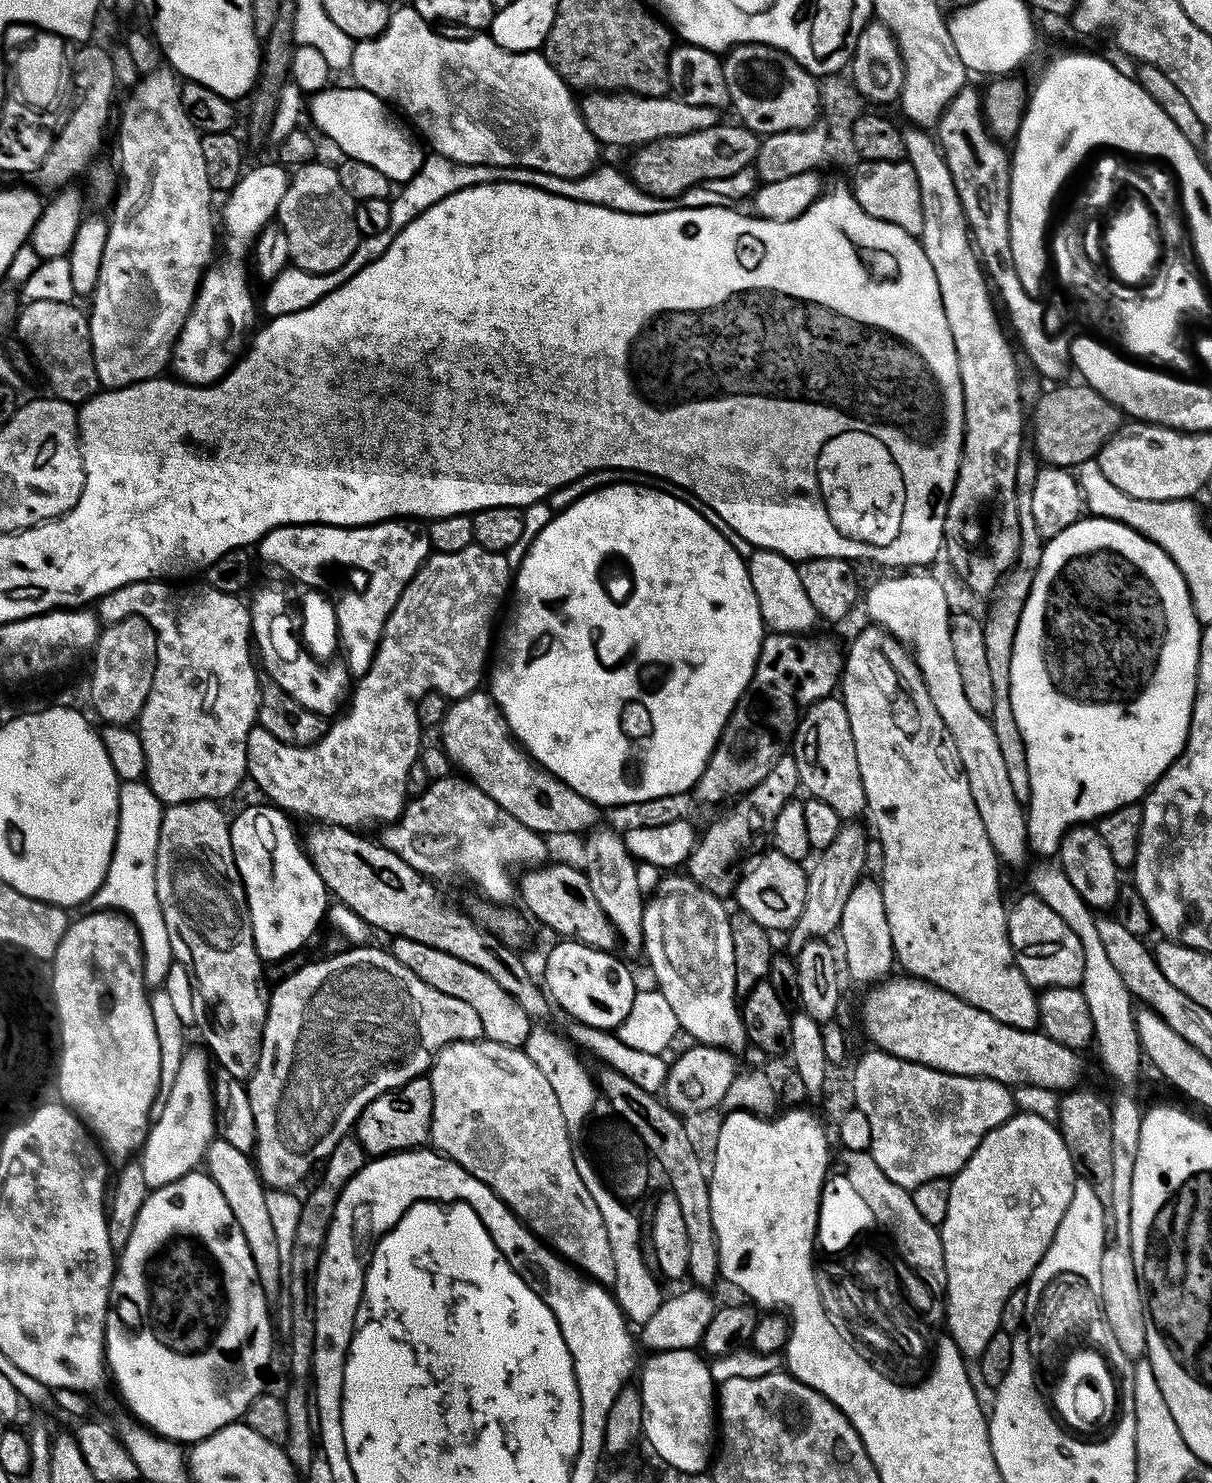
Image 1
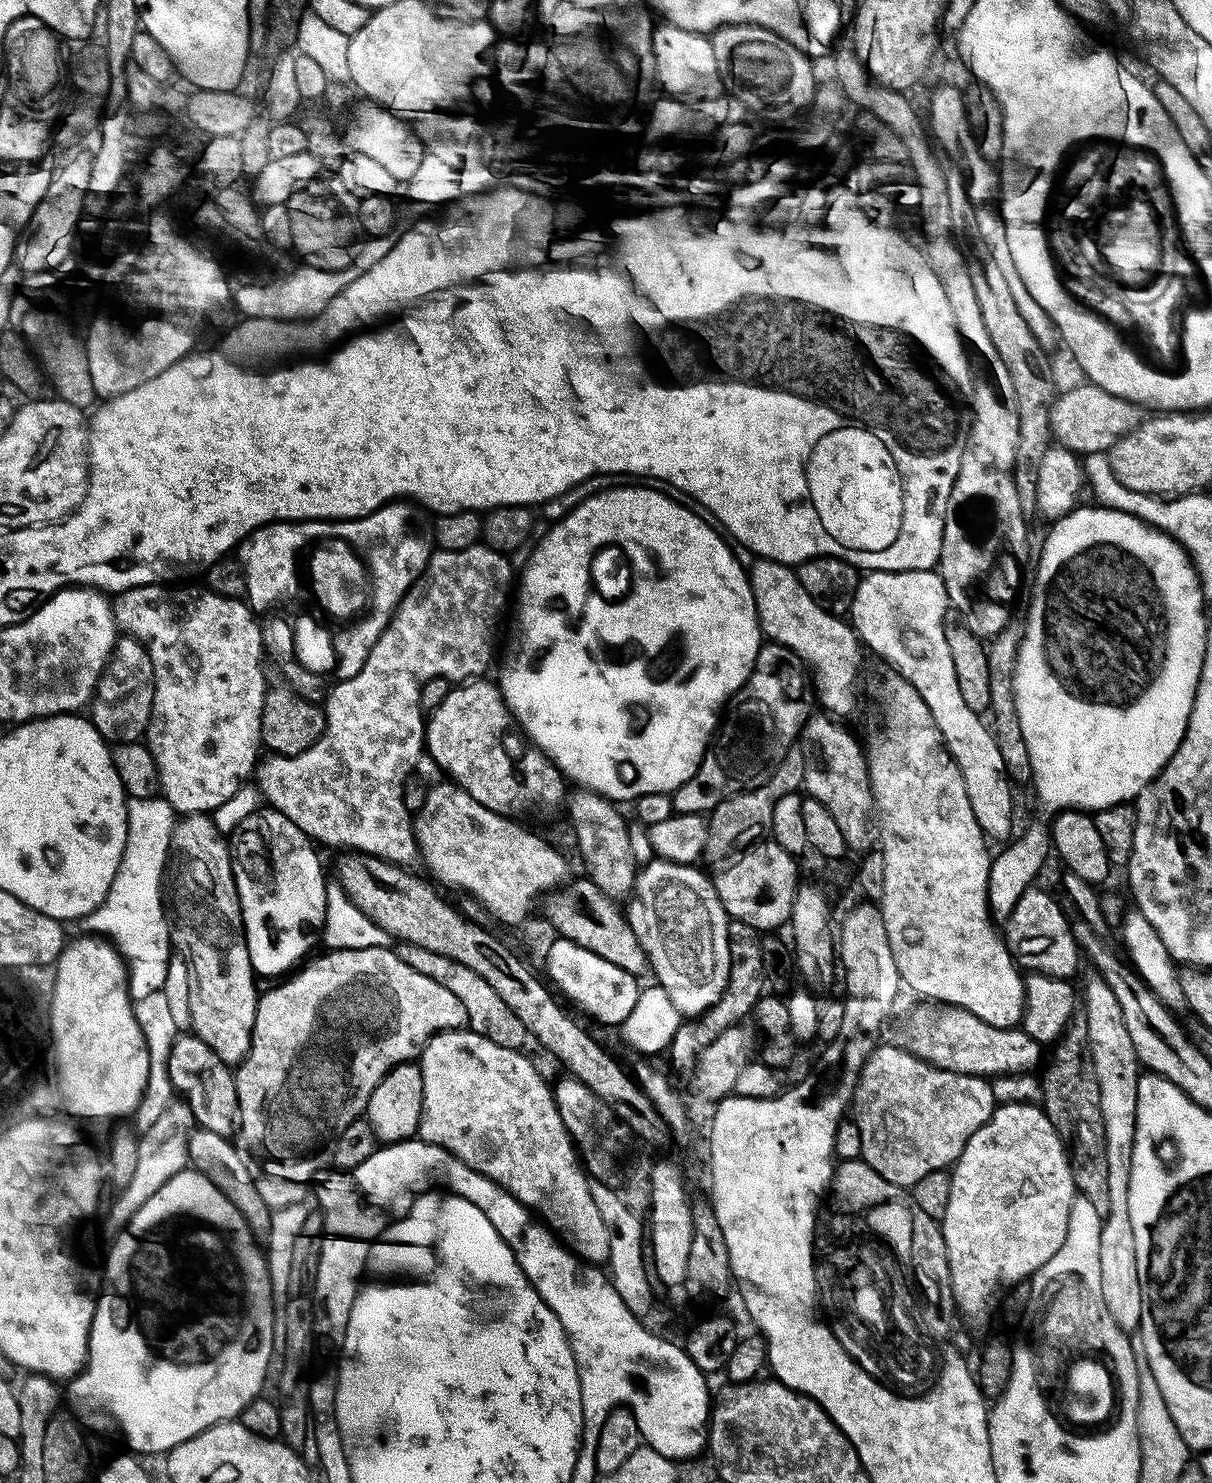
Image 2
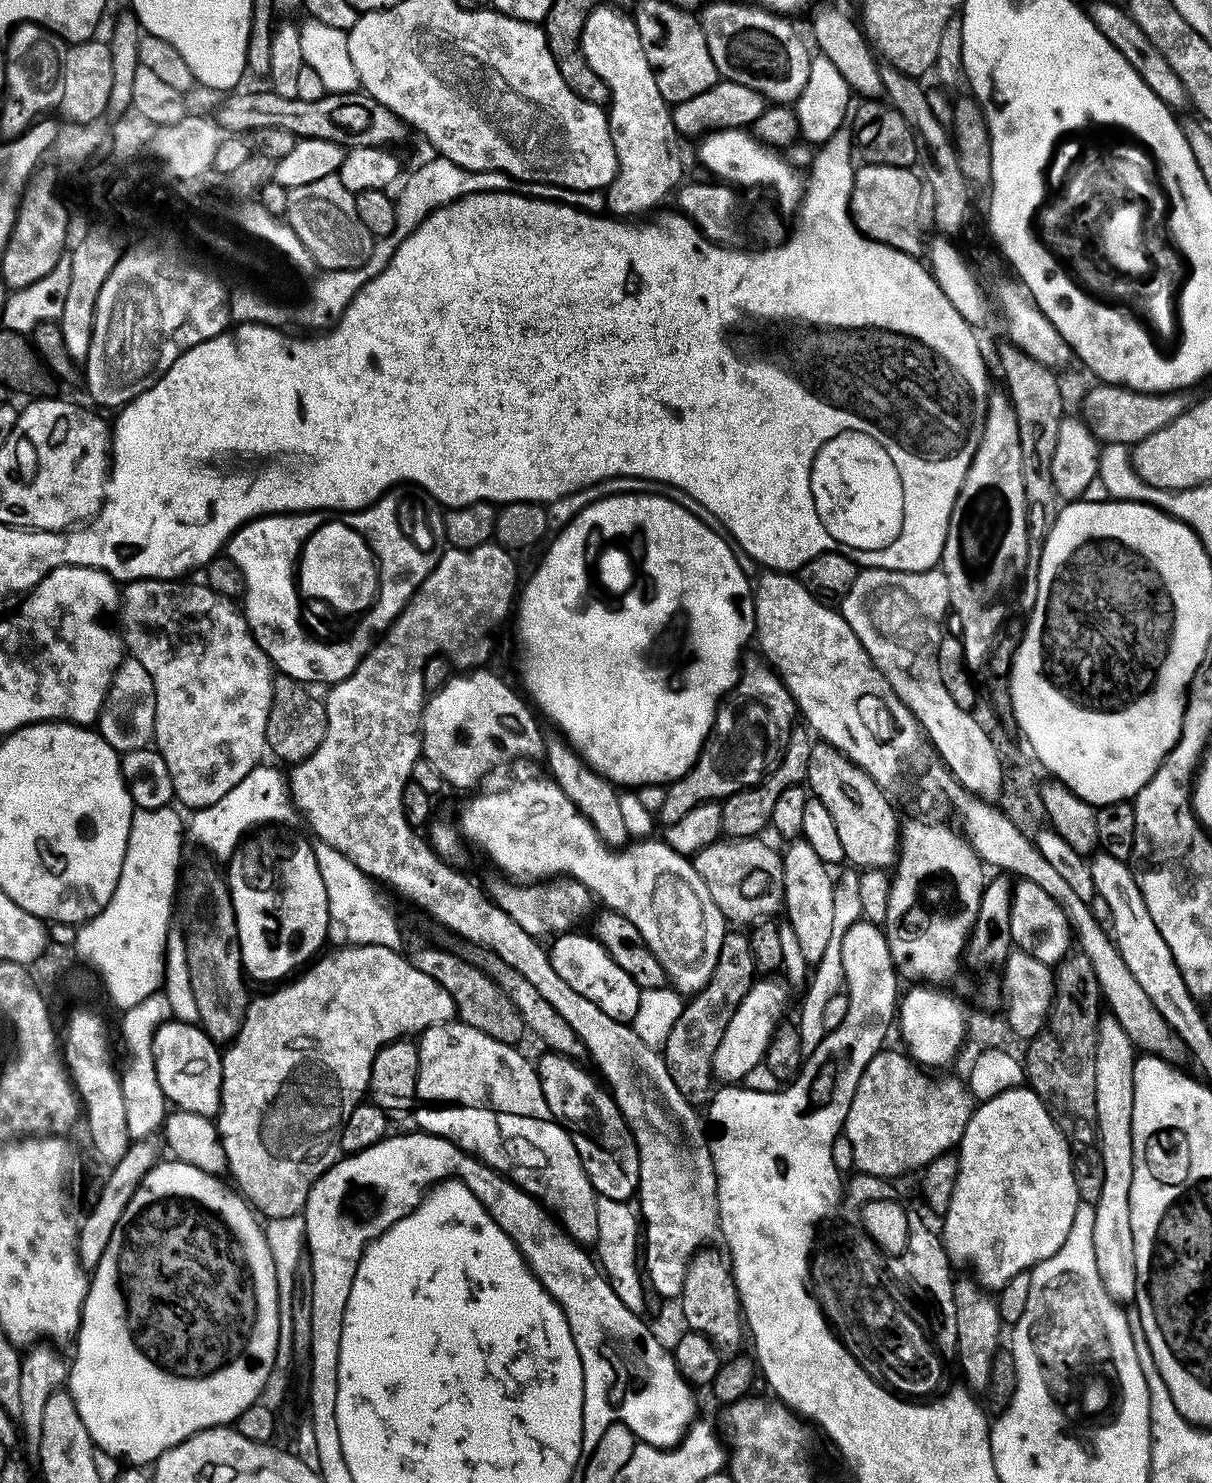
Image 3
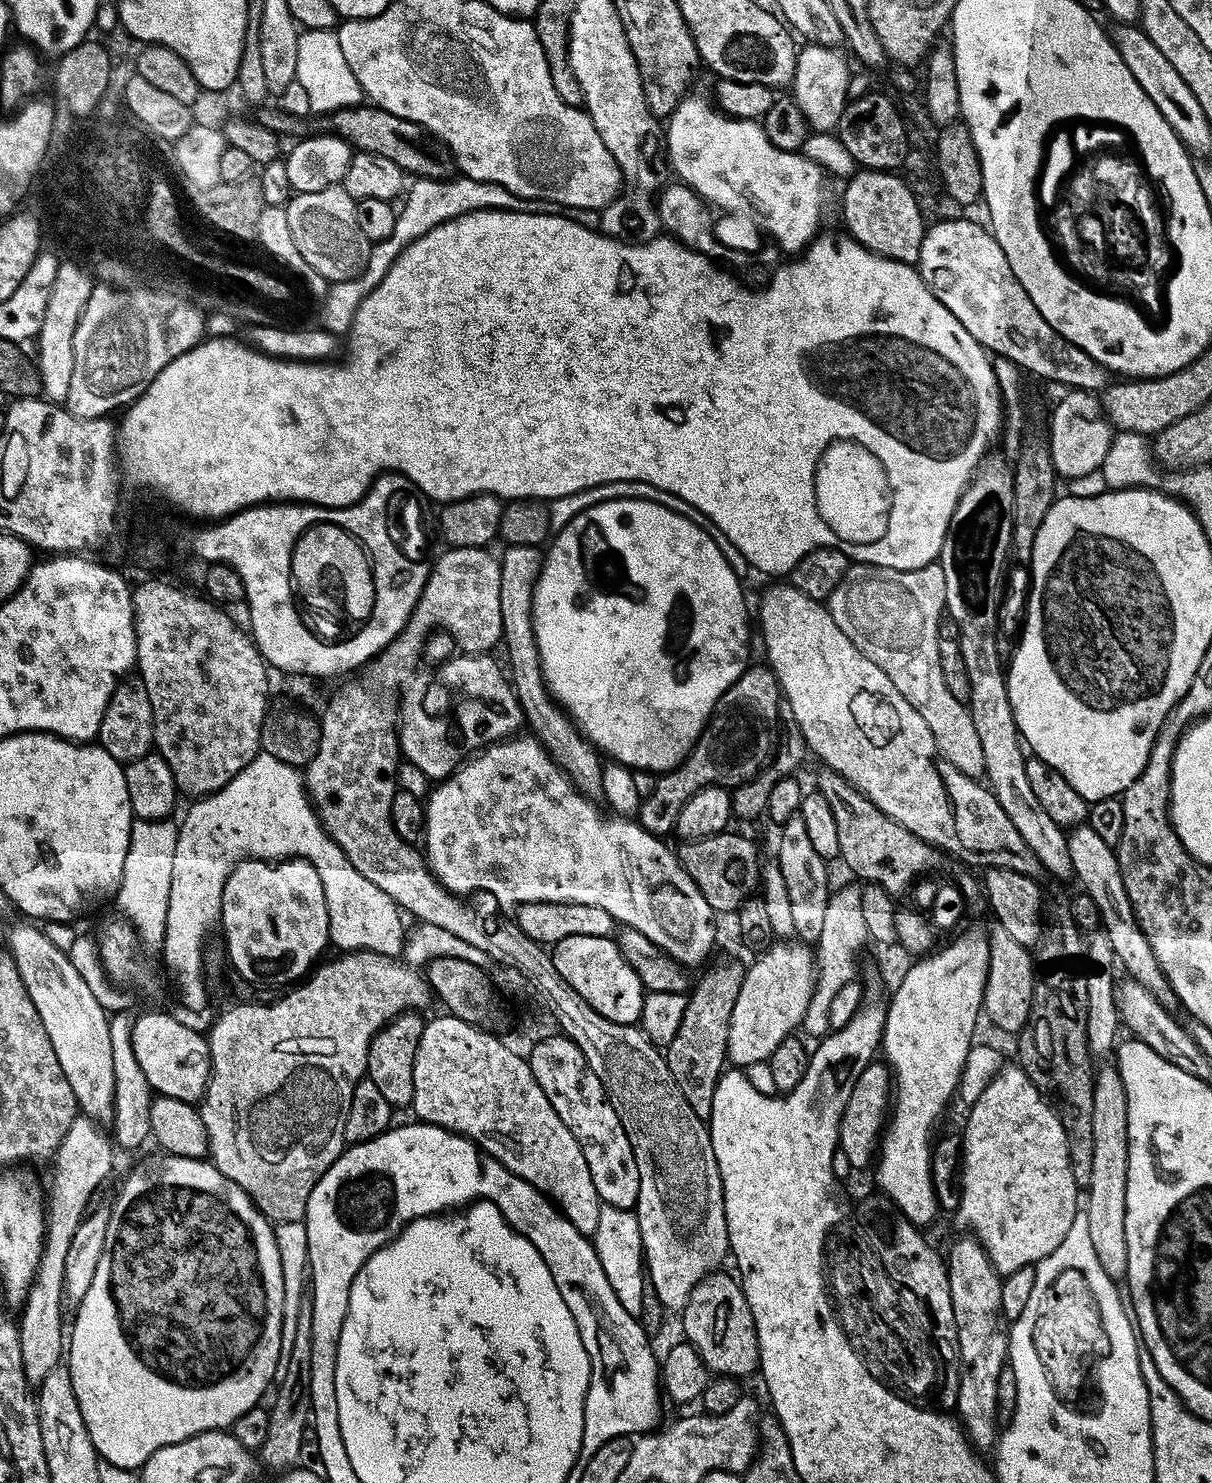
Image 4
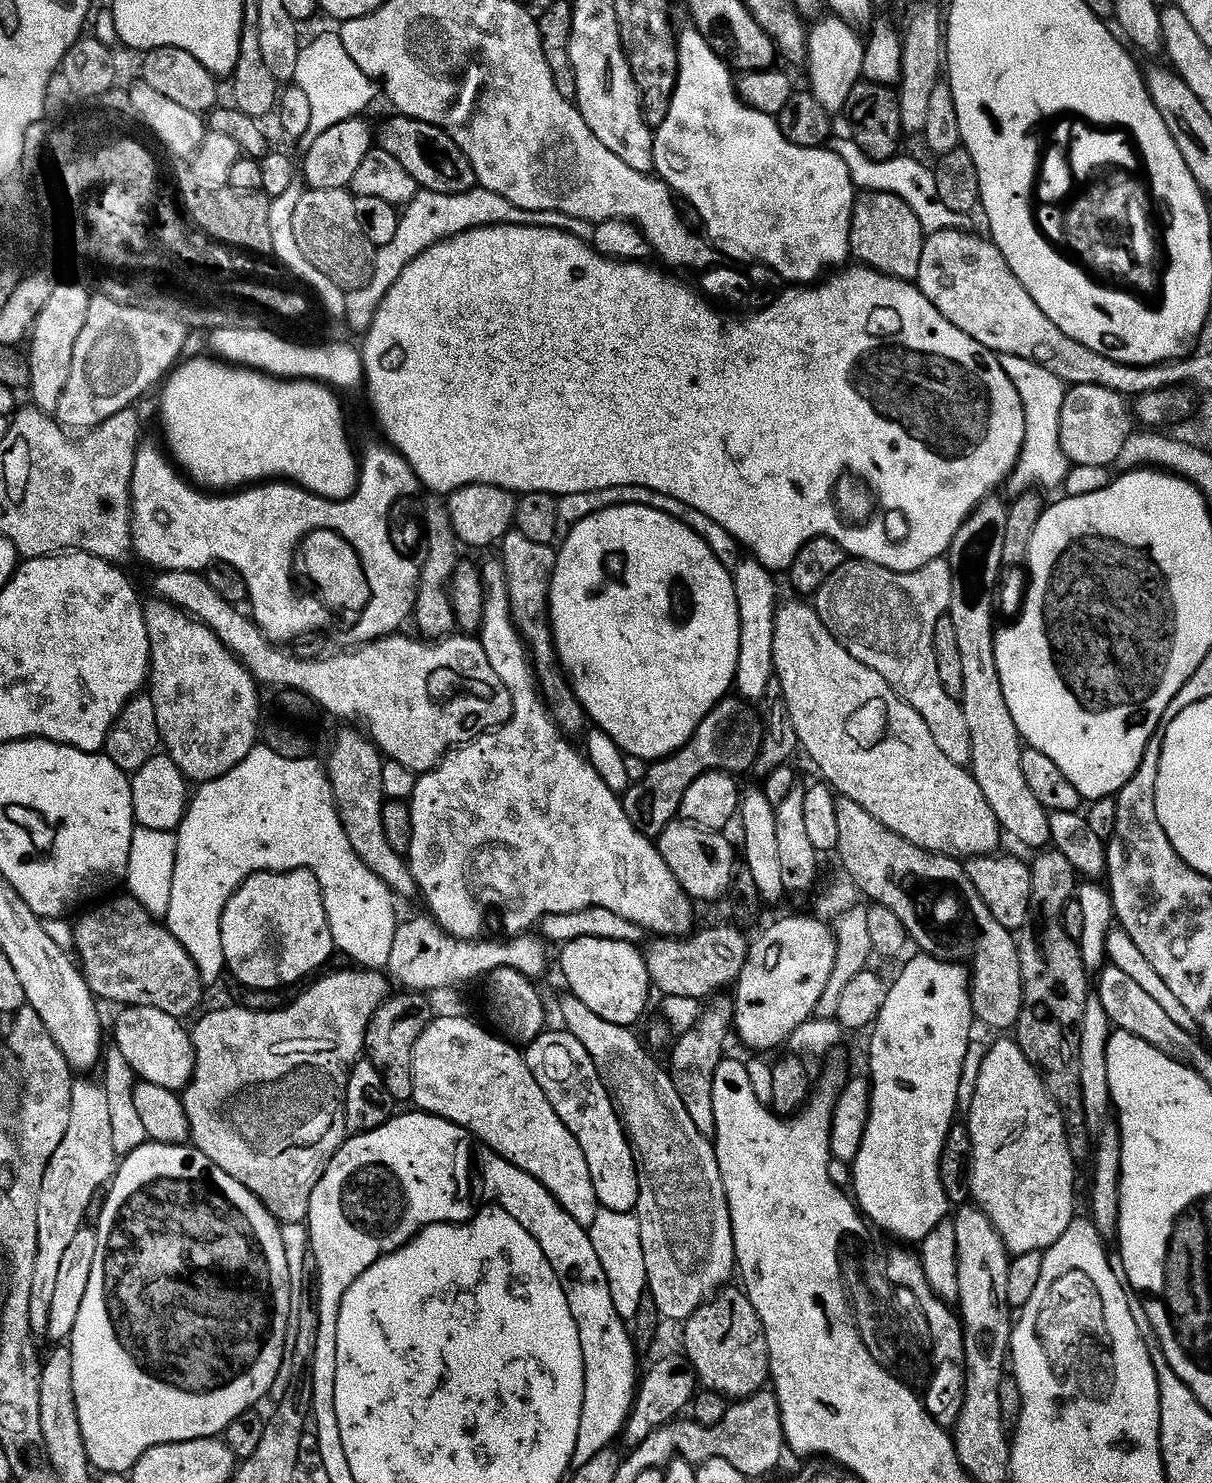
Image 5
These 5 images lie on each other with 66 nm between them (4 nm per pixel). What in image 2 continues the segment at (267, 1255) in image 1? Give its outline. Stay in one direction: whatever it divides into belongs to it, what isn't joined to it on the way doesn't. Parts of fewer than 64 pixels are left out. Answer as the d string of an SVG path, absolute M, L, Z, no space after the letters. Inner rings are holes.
M193 1131L188 1138L188 1158L191 1167L201 1176L208 1177L215 1188L222 1190L225 1198L240 1212L240 1217L248 1225L248 1230L253 1237L267 1237L271 1228L272 1212L266 1206L266 1202L262 1202L262 1196L258 1194L253 1173L248 1173L248 1168L240 1157L241 1149L239 1147L236 1149L226 1137L219 1136L216 1132L198 1131Z

